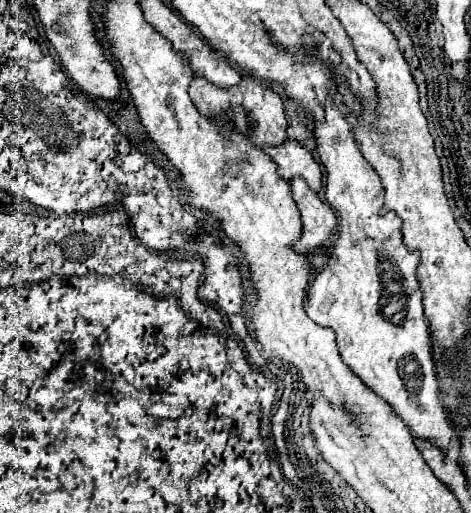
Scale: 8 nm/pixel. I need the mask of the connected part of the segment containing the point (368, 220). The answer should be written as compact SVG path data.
M332 97L326 99L324 121L312 121L316 151L320 163L326 169L324 197L334 209L338 219L338 239L328 253L328 263L316 273L306 301L306 313L318 325L326 325L336 333L338 351L344 363L360 375L360 379L376 391L384 401L396 409L396 413L408 423L410 431L434 441L444 453L448 449L452 427L446 421L446 413L438 399L438 381L434 377L434 363L430 355L430 331L422 311L422 291L416 279L418 251L408 253L400 239L400 217L394 211L384 209L384 187L380 175L364 159L350 133L350 123L342 115Z

